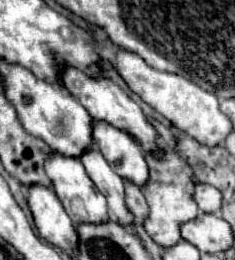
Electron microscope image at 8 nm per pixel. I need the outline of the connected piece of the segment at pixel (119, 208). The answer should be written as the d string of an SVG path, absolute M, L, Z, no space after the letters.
M95 146L91 150L87 150L79 160L83 162L89 178L95 182L95 186L99 188L99 192L107 198L109 210L115 216L115 220L123 228L131 228L133 214L129 212L129 208L125 204L125 192L123 192L125 184L123 184L121 176L117 176L111 170L111 166L105 162L105 158L101 156L101 152Z

